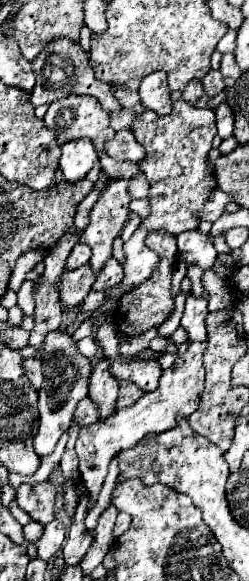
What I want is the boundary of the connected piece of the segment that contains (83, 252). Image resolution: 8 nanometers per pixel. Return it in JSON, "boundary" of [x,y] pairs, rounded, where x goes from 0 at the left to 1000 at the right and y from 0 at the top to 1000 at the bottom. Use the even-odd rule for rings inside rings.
{"boundary":[[[321,417],[321,420],[289,430],[289,437],[273,441],[265,465],[305,465],[305,461],[321,461],[321,458],[353,454],[353,448],[361,448],[361,427],[353,427],[345,420],[329,420],[329,417]]]}

